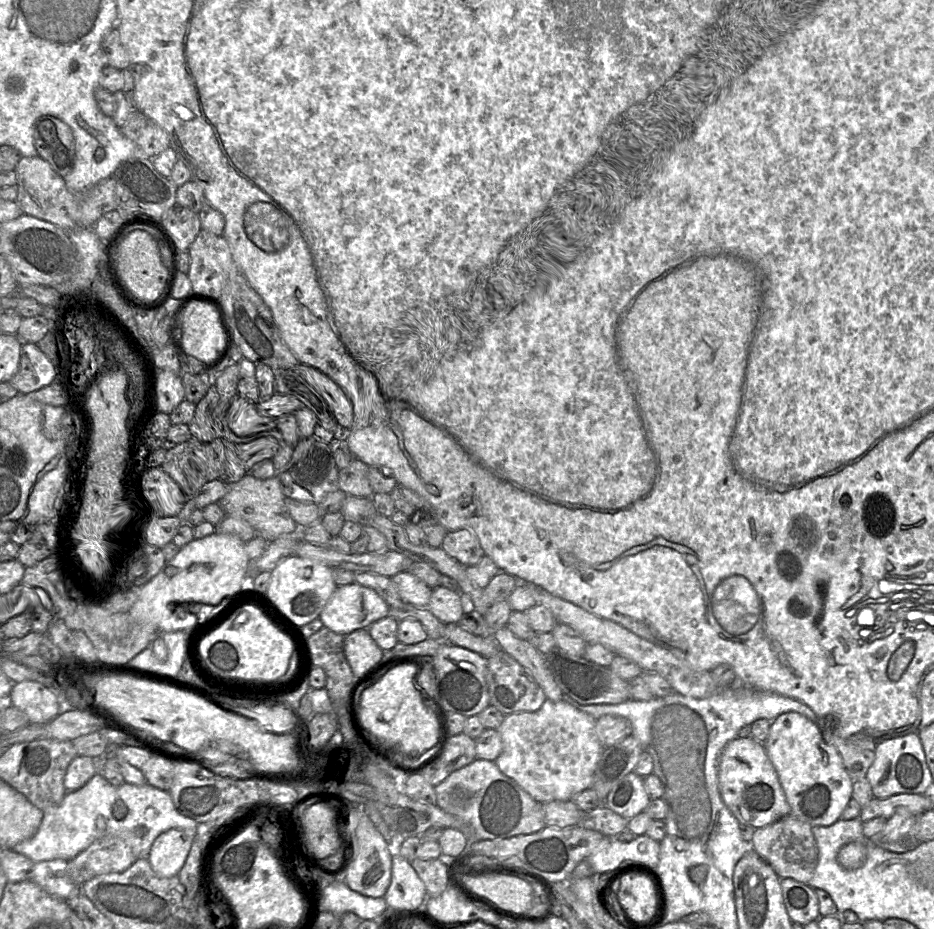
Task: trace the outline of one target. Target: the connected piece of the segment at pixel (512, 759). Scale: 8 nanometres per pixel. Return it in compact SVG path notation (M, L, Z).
M548 698L537 711L506 715L498 728L502 739L502 751L495 764L503 774L513 779L540 803L570 800L575 794L591 787L604 748L596 735L596 720L567 701L552 701Z

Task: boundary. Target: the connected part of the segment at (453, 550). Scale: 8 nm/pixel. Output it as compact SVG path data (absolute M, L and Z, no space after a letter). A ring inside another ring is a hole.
M466 529L448 532L441 548L464 566L475 565L485 556L478 538Z

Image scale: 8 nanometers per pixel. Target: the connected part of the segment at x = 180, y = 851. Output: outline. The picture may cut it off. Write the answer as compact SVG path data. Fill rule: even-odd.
M172 828L161 833L148 854L153 871L160 877L177 876L188 857L194 835Z

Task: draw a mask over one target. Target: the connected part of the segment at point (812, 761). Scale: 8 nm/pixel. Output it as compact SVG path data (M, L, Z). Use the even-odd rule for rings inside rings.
M797 712L781 714L772 720L764 748L791 807L790 815L812 827L830 826L841 818L842 812L852 799L854 782L848 775L838 750L826 741L816 722Z

